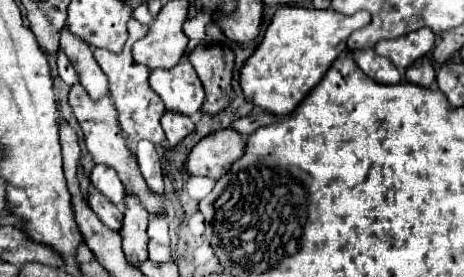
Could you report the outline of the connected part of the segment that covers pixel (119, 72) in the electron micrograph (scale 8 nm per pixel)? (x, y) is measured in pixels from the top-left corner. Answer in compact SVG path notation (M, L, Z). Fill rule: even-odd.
M130 18L128 22L128 40L124 44L124 50L114 54L114 52L108 52L108 50L96 50L96 62L100 64L100 68L104 70L104 74L108 76L110 80L110 96L116 104L116 110L118 110L118 120L120 120L120 126L126 134L128 140L132 142L138 142L138 140L150 140L154 144L160 144L166 136L164 136L164 130L160 126L160 118L162 114L166 112L162 100L158 98L158 94L154 94L148 86L148 76L150 76L150 70L138 62L134 62L132 58L132 44L140 38L144 38L148 32L148 26L140 24L136 18Z

